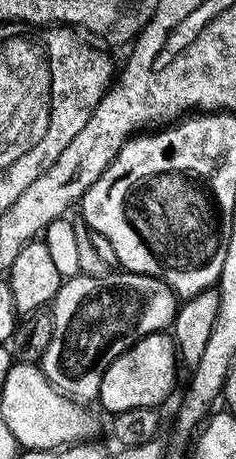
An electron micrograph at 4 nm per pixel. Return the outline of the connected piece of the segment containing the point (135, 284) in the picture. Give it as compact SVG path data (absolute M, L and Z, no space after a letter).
M80 273L74 279L66 280L57 293L53 304L53 345L49 345L49 353L45 353L41 366L52 376L83 374L101 377L126 351L132 351L145 337L166 332L174 324L180 308L179 296L162 279L130 273L112 273L98 279Z

